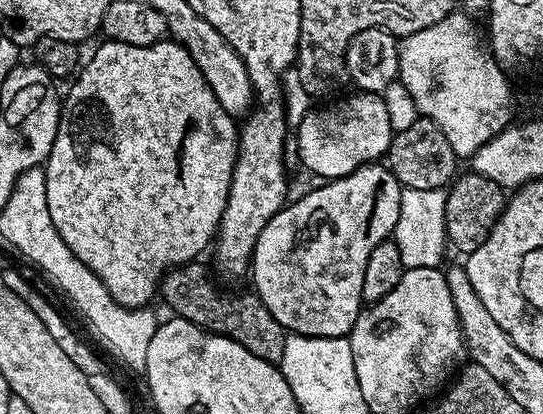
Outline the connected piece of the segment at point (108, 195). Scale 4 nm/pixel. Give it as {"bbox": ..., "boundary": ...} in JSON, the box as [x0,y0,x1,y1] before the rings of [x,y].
{"bbox":[45,40,239,307],"boundary":[[[110,40],[100,41],[100,46],[91,54],[91,59],[82,63],[81,69],[74,75],[71,87],[61,102],[59,111],[59,127],[53,140],[53,148],[49,152],[45,169],[45,196],[49,208],[49,220],[53,220],[53,228],[57,228],[59,238],[69,244],[69,252],[81,260],[109,288],[113,300],[122,306],[144,307],[151,297],[156,297],[159,283],[164,274],[176,266],[186,266],[196,261],[203,249],[212,245],[219,229],[219,221],[225,210],[229,184],[235,167],[235,156],[239,148],[237,122],[221,104],[217,104],[217,96],[213,96],[213,88],[205,84],[205,76],[201,76],[201,68],[193,64],[193,56],[181,43],[174,40],[154,42],[151,46],[123,44]]]}

